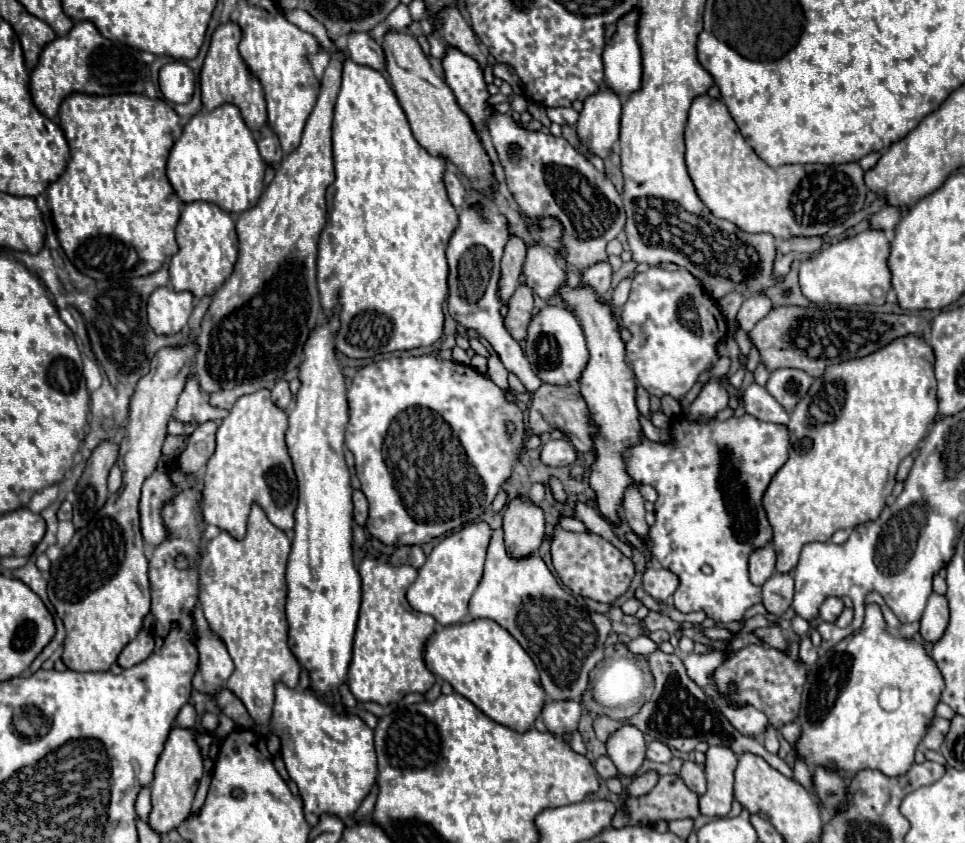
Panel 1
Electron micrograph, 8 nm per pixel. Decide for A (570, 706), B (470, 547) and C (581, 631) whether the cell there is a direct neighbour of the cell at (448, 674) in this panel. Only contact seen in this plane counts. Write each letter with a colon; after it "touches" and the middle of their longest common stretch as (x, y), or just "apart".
A: touches (541, 708)
B: touches (453, 624)
C: touches (519, 645)

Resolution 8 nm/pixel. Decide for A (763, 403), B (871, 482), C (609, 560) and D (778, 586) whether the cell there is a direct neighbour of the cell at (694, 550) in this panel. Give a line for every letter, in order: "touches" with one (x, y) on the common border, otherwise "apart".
A: touches (764, 421)
B: touches (769, 483)
C: apart
D: touches (760, 595)

